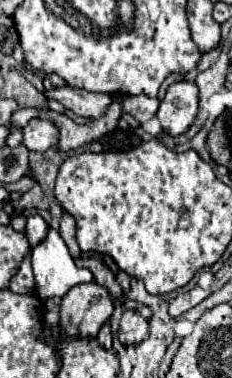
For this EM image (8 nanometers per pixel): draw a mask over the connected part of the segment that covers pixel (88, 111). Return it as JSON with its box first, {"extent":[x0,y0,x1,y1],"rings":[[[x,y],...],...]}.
{"extent":[43,86,119,118],"rings":[[[71,86],[45,90],[43,96],[47,100],[61,102],[65,108],[73,110],[77,116],[83,116],[83,118],[99,118],[99,116],[105,114],[107,106],[113,100],[119,100],[115,96],[109,96],[109,94],[93,94],[93,92],[77,90],[77,88],[71,88]]]}

